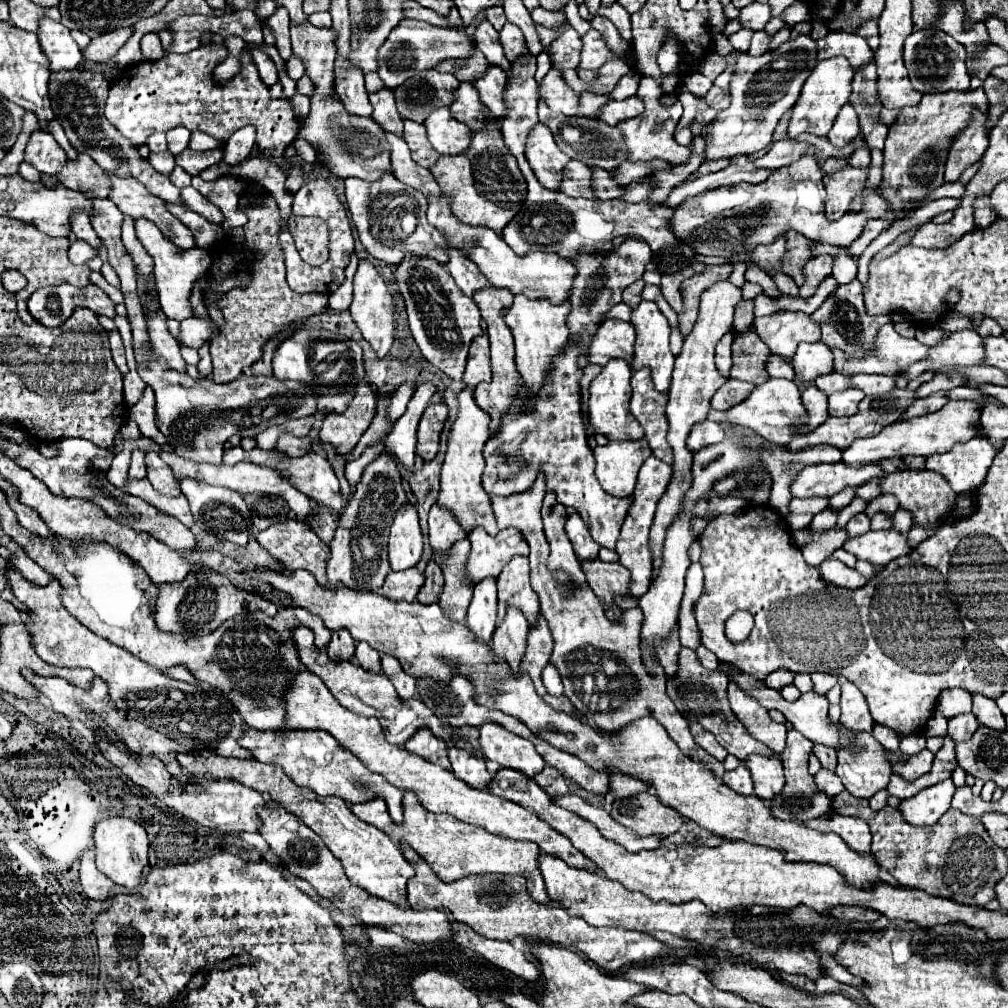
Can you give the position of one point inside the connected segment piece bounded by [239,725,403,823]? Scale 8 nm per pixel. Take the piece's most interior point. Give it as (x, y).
(314, 759)

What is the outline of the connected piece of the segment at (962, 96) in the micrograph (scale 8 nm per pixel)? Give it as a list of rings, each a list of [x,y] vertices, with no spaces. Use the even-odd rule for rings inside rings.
[[[983,87],[979,89],[971,89],[971,91],[949,91],[949,93],[937,93],[937,95],[923,95],[921,103],[915,107],[905,107],[899,111],[895,123],[889,127],[889,137],[885,141],[885,149],[883,149],[883,179],[881,179],[881,197],[887,201],[887,209],[889,215],[885,219],[870,219],[861,233],[861,237],[849,247],[849,253],[859,257],[873,239],[877,239],[884,230],[888,229],[897,220],[899,215],[907,215],[915,209],[919,209],[921,205],[917,205],[919,201],[923,201],[929,191],[935,191],[937,187],[943,185],[943,171],[945,171],[945,159],[947,159],[947,149],[951,149],[951,137],[955,137],[955,133],[961,133],[967,127],[967,121],[971,121],[971,113],[975,109],[979,109],[981,113],[987,113],[991,107]]]

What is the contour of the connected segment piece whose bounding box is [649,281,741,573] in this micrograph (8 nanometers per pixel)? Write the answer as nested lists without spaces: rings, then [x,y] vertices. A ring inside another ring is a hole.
[[[717,281],[715,285],[711,285],[711,289],[707,289],[701,295],[699,319],[697,319],[691,335],[685,339],[681,355],[675,359],[675,369],[673,369],[673,379],[671,379],[671,389],[669,389],[669,403],[667,403],[667,421],[669,421],[667,443],[673,449],[673,465],[671,467],[673,467],[675,477],[671,477],[671,489],[667,489],[667,493],[659,499],[655,519],[651,525],[651,533],[649,533],[649,537],[651,537],[651,559],[655,563],[655,573],[659,573],[659,553],[663,551],[663,537],[667,533],[667,525],[671,521],[675,521],[675,513],[679,513],[679,501],[683,501],[683,493],[687,493],[687,489],[691,489],[693,455],[689,453],[685,439],[687,439],[687,435],[695,423],[705,421],[707,411],[711,407],[709,405],[711,397],[729,379],[717,371],[715,361],[713,361],[713,353],[715,353],[717,341],[725,333],[733,331],[733,313],[735,313],[735,305],[739,301],[741,301],[741,289],[737,289],[731,281]]]

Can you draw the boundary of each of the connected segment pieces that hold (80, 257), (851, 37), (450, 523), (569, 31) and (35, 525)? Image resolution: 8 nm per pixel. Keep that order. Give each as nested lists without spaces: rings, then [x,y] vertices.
[[[75,241],[69,249],[69,261],[75,265],[83,265],[93,257],[95,257],[95,249],[91,245],[87,245],[85,241]]]
[[[831,31],[827,37],[821,37],[817,41],[819,49],[819,61],[835,55],[843,55],[849,59],[849,65],[859,71],[867,61],[873,61],[873,51],[865,43],[863,37],[855,33],[845,33],[845,31]]]
[[[433,505],[429,511],[429,541],[431,547],[439,553],[447,553],[455,541],[467,539],[467,533],[461,529],[451,511]]]
[[[565,27],[563,33],[551,43],[551,53],[557,69],[577,69],[579,67],[579,55],[583,49],[583,41],[579,33],[573,27]]]
[[[13,499],[9,505],[11,505],[11,509],[17,513],[17,519],[19,519],[19,523],[21,523],[23,527],[27,527],[29,531],[35,531],[35,533],[41,535],[41,537],[53,537],[53,535],[49,533],[47,525],[41,521],[41,517],[39,517],[35,511],[31,511],[27,505],[23,505],[19,499]]]

